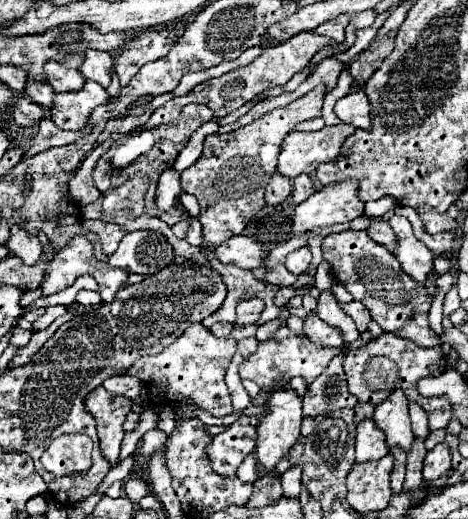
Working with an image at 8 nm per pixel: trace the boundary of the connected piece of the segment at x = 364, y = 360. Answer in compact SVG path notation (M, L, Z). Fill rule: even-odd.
M384 331L382 335L378 335L376 339L372 339L370 343L366 343L364 347L356 349L356 351L348 351L346 359L344 359L344 371L346 371L346 379L348 379L348 391L352 395L358 397L360 403L372 403L378 405L382 403L394 389L402 389L408 397L410 403L418 403L427 411L430 417L430 430L446 429L452 419L452 404L447 397L426 398L418 395L416 383L422 377L438 377L438 373L442 373L446 369L446 355L440 347L432 347L432 349L424 349L418 347L416 343L410 343L410 339L402 339L394 333ZM364 387L368 387L372 393L364 393Z

